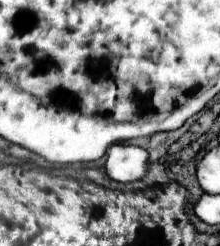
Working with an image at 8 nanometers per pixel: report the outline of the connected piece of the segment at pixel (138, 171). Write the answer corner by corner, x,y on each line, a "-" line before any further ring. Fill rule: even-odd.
114,144
106,156
106,174
116,182
136,182
148,172
148,152
140,146

